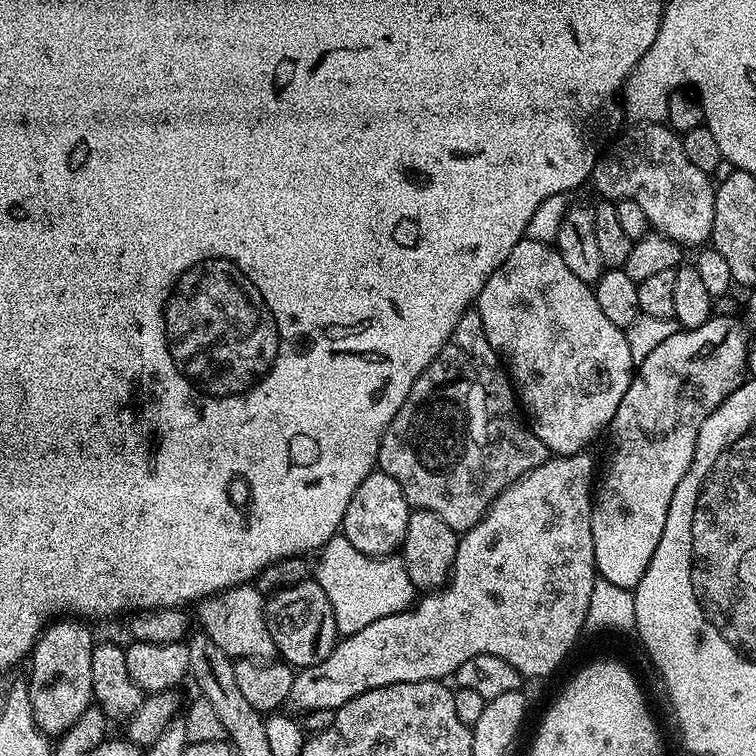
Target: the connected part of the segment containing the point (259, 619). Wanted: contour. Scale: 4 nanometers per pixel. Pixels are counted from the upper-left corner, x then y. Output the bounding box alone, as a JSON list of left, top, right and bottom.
[195,583,277,661]

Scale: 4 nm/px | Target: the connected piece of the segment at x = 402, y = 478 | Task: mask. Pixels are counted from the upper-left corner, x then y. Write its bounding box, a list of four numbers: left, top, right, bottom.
[376,310,548,534]

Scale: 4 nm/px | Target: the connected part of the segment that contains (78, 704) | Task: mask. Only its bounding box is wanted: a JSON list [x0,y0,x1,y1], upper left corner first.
[26,618,94,738]

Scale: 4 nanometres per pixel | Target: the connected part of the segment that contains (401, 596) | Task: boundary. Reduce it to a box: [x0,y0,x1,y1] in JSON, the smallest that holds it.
[314,534,418,637]

